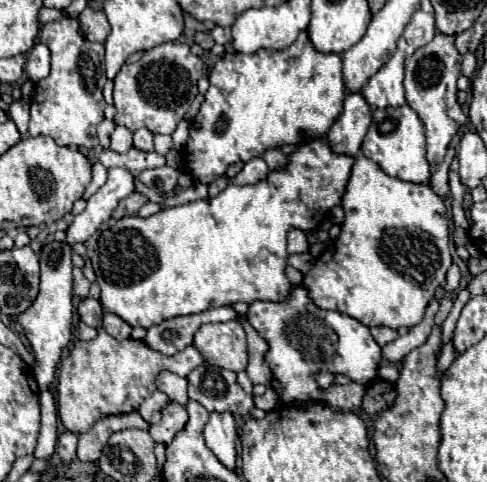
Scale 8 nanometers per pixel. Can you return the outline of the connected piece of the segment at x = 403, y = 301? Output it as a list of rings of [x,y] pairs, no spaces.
[[[357,155],[341,205],[345,219],[337,241],[303,277],[311,299],[321,309],[345,313],[367,327],[385,325],[397,331],[419,325],[453,263],[441,197],[429,185],[389,177],[377,163]]]

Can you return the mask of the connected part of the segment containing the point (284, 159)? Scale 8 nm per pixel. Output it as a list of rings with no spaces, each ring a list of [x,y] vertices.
[[[269,149],[269,151],[265,151],[263,159],[269,165],[269,169],[273,169],[273,171],[275,169],[283,169],[289,163],[289,157],[281,149]]]

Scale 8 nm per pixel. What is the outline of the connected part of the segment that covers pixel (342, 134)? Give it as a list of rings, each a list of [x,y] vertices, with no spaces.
[[[349,93],[345,97],[343,113],[337,117],[337,121],[331,125],[331,129],[327,133],[327,143],[331,143],[331,151],[355,157],[359,153],[359,149],[361,149],[361,143],[363,143],[363,137],[365,137],[369,125],[371,125],[371,109],[365,103],[363,95],[361,93]]]

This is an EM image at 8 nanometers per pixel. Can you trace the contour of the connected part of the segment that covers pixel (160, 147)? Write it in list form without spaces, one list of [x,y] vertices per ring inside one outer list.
[[[155,135],[155,151],[161,155],[167,155],[167,151],[173,149],[171,135]]]

